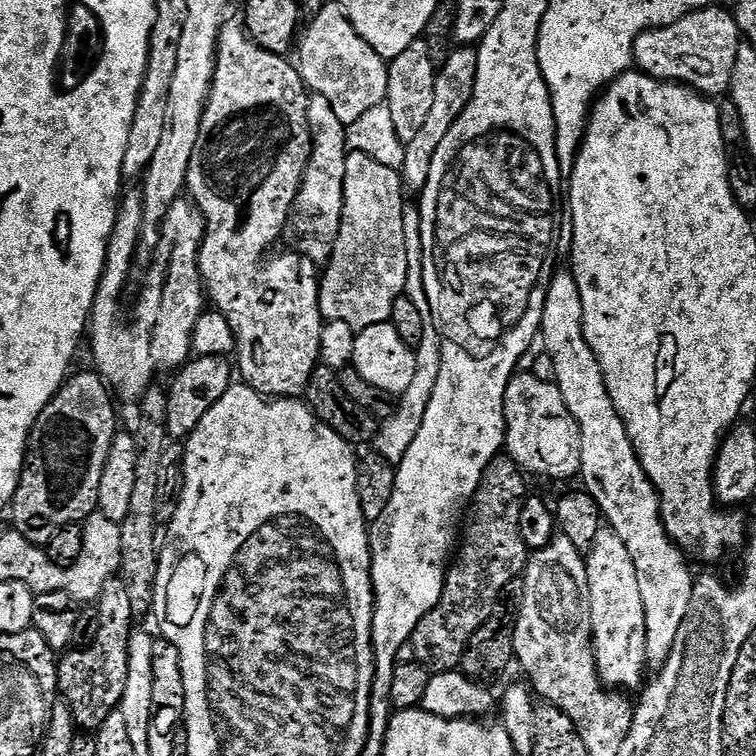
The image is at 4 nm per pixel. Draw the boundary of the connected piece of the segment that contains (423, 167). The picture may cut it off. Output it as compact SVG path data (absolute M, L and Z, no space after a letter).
M460 46L448 56L448 61L437 71L434 82L434 102L430 106L430 115L426 123L418 129L413 140L407 141L405 147L405 162L402 169L402 179L413 193L423 192L426 182L430 178L430 166L434 162L434 154L438 154L438 146L442 146L442 138L450 134L450 126L458 122L462 110L470 102L474 94L474 82L478 78L478 51L472 46Z

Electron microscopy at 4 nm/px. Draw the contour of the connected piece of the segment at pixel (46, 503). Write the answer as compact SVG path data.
M95 370L69 375L60 385L56 396L44 407L44 412L36 419L28 442L26 463L20 474L20 485L10 505L11 527L22 533L29 544L46 546L63 528L87 521L97 511L100 499L98 490L102 482L102 470L110 454L110 446L118 431L116 408L112 405L113 393L103 376Z

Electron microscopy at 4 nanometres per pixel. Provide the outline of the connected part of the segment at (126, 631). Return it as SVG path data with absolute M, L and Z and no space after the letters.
M115 576L106 582L103 594L96 602L101 614L100 633L88 647L71 649L57 665L57 687L61 697L68 703L75 725L86 732L94 732L112 712L119 709L123 691L126 690L129 666L129 638L134 631L130 594L123 577Z

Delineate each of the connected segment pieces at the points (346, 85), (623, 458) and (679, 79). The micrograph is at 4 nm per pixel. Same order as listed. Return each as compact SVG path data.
M325 3L321 12L315 13L309 20L312 21L309 24L307 21L298 40L298 71L304 79L304 87L309 93L326 98L334 114L338 114L346 126L357 122L368 110L387 101L389 61L381 58L370 42L354 30L340 3Z
M556 270L548 286L544 313L540 323L540 332L546 338L546 353L555 365L557 375L555 383L560 385L560 393L570 410L572 417L578 422L582 434L582 466L579 479L584 479L583 491L589 492L594 502L600 507L600 515L606 521L607 527L613 528L622 542L626 542L626 550L630 550L630 558L634 558L634 570L638 570L638 600L646 610L646 650L649 661L653 665L662 666L672 653L674 642L678 638L678 630L688 613L694 572L688 569L689 557L676 541L668 537L664 519L660 516L660 495L650 482L646 470L642 470L640 459L636 457L634 446L626 434L626 426L614 410L614 402L606 390L606 382L602 378L602 370L598 366L598 358L594 350L586 342L586 334L582 326L582 294L578 290L578 282L571 271Z
M709 6L678 18L665 28L643 32L632 43L634 64L655 80L685 84L702 96L720 98L729 91L735 58L742 43L742 33L735 15L724 8Z

